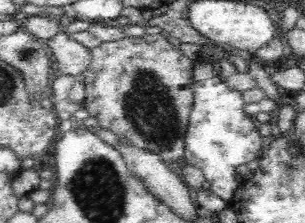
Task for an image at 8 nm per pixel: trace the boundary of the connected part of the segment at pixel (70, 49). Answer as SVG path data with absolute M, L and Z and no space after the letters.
M65 33L58 34L52 41L46 42L50 52L56 58L57 69L68 76L83 74L90 62L90 51L78 42L68 38Z

